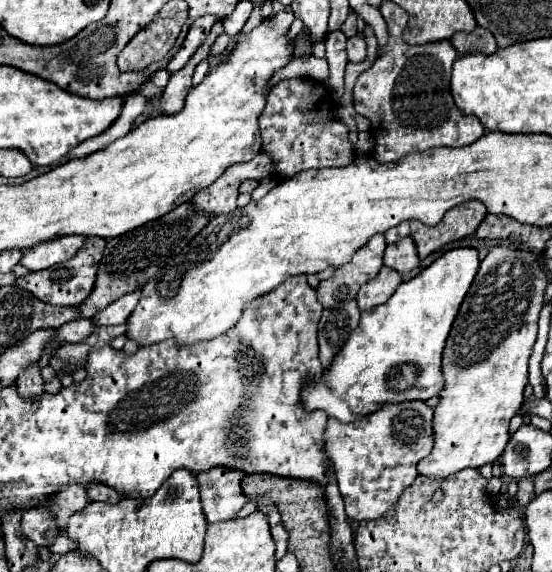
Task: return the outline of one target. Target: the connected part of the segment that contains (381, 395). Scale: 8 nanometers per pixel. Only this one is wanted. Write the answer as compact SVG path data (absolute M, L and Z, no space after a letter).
M452 249L420 275L404 281L384 305L364 311L360 327L350 333L334 363L302 387L304 409L322 409L329 417L349 423L374 413L374 405L436 397L444 383L440 371L442 349L478 265L476 249Z

